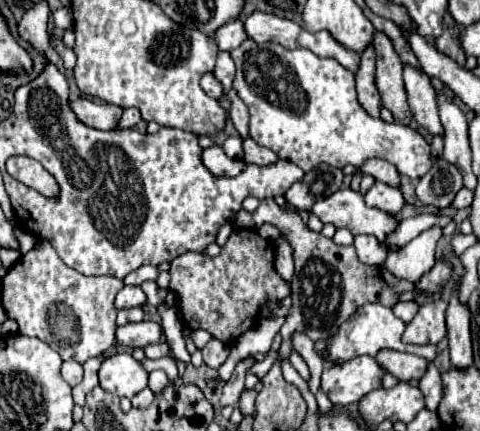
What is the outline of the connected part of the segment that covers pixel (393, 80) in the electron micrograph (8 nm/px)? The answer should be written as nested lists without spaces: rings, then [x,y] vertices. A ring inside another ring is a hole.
[[[375,31],[373,39],[375,55],[377,55],[377,89],[381,93],[383,105],[395,115],[395,123],[407,125],[411,119],[405,87],[403,87],[403,63],[391,43],[391,39],[383,31]]]

